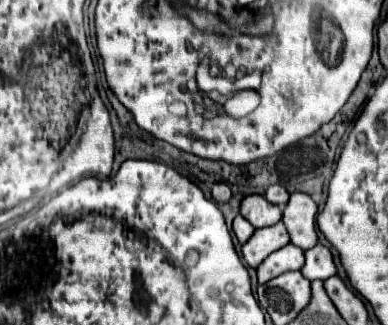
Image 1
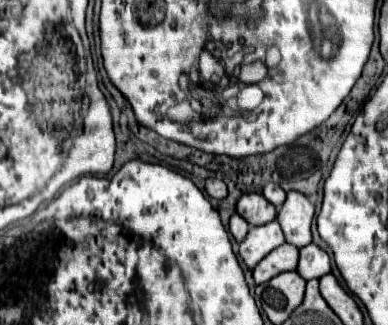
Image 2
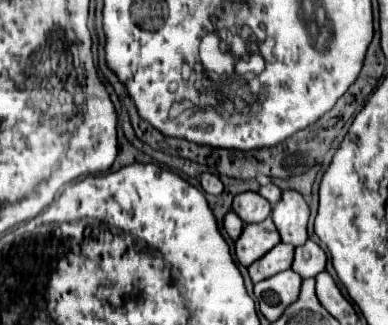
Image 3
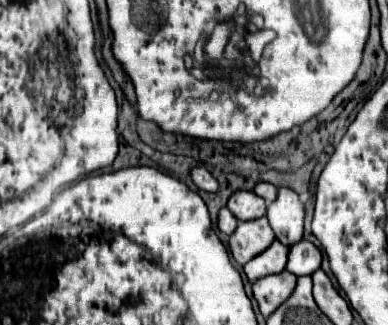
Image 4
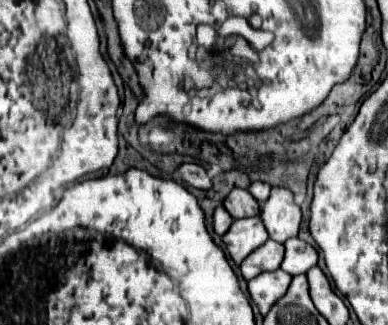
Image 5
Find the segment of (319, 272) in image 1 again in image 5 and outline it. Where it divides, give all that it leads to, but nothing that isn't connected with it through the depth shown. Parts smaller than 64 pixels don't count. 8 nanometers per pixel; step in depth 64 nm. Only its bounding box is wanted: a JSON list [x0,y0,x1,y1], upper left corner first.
[282,238,318,276]

